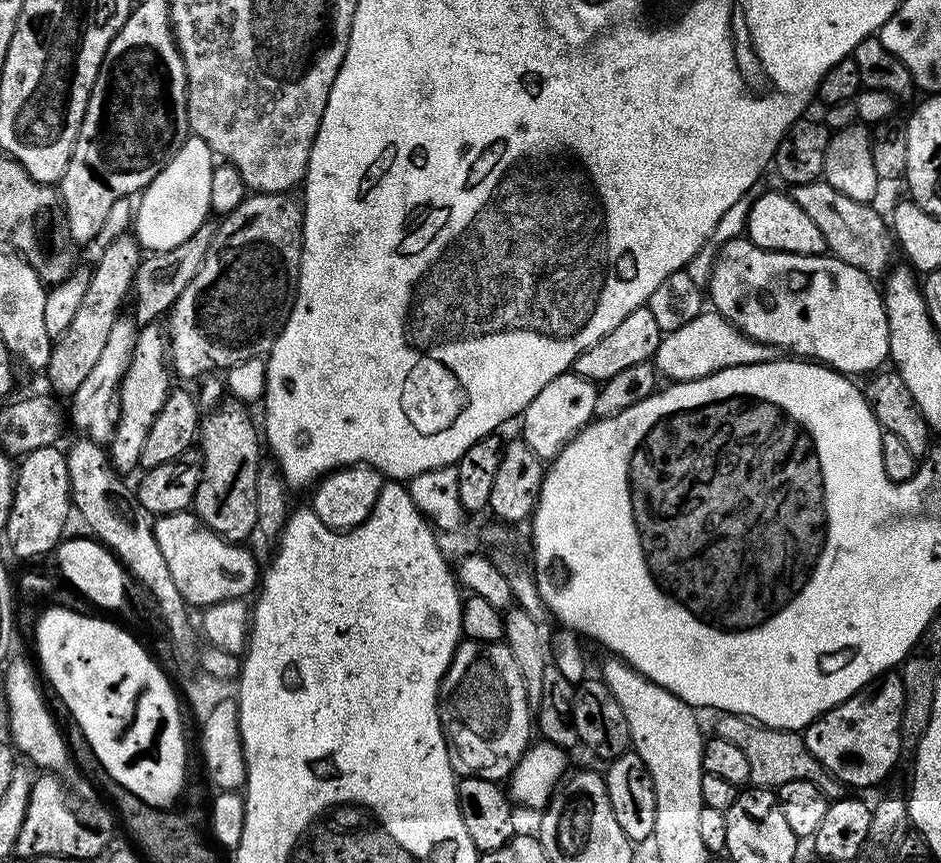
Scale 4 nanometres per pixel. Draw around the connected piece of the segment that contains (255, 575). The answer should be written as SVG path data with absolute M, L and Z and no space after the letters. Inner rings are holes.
M195 511L157 516L152 532L174 578L174 585L188 606L197 604L197 609L203 610L211 604L247 597L247 592L251 588L253 591L261 579L261 565L256 565L255 558L244 549L245 545L223 540L218 533L211 532L200 522Z

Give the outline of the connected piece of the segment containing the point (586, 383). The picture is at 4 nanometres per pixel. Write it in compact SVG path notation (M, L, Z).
M574 371L558 374L558 378L550 378L542 390L524 407L522 421L524 420L524 432L522 438L538 454L541 462L551 462L570 441L591 424L596 411L594 405L598 402L600 389L597 381L582 378Z

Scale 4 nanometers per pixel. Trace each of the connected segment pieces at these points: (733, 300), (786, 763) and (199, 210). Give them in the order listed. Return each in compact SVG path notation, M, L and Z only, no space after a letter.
M739 238L726 242L720 247L720 252L713 262L711 279L706 285L710 293L710 304L715 311L718 311L733 324L734 327L740 328L749 340L762 342L763 344L773 344L777 350L786 351L796 358L807 358L812 362L819 362L829 368L835 368L836 371L845 374L856 374L852 372L864 372L863 374L872 374L881 367L880 364L889 359L888 354L888 319L884 309L884 298L877 281L866 275L862 270L842 262L836 256L825 254L822 256L803 256L793 252L771 252L765 248L759 248L753 240Z
M724 714L719 717L714 728L715 735L726 738L726 742L738 746L742 755L750 765L750 781L755 787L777 789L786 782L809 780L824 791L829 798L839 798L845 795L845 785L828 775L828 771L820 765L804 745L803 735L799 731L786 728L768 728L764 724L752 720L749 716L734 716Z
M189 135L184 145L164 163L163 170L139 193L134 208L134 235L141 249L152 254L172 251L203 229L204 219L210 215L213 167L212 149L202 138Z

